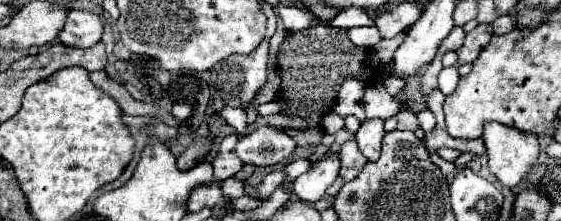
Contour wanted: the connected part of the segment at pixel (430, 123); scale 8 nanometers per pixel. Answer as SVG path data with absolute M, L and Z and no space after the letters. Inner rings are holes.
M421 110L417 112L417 120L419 120L419 126L425 130L425 132L431 132L435 128L435 116L431 110Z

